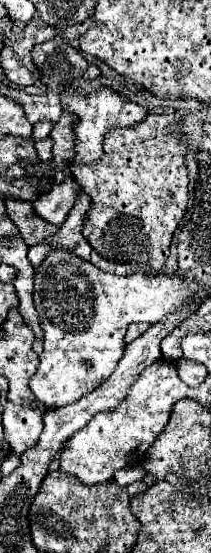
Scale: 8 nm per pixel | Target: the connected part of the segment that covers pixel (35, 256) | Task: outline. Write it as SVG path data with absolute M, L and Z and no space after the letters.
M42 243L42 245L34 245L34 247L30 247L28 249L28 259L30 259L30 263L34 265L34 267L38 267L38 263L42 263L42 259L46 257L46 253L50 251L52 247L48 245L48 243Z

